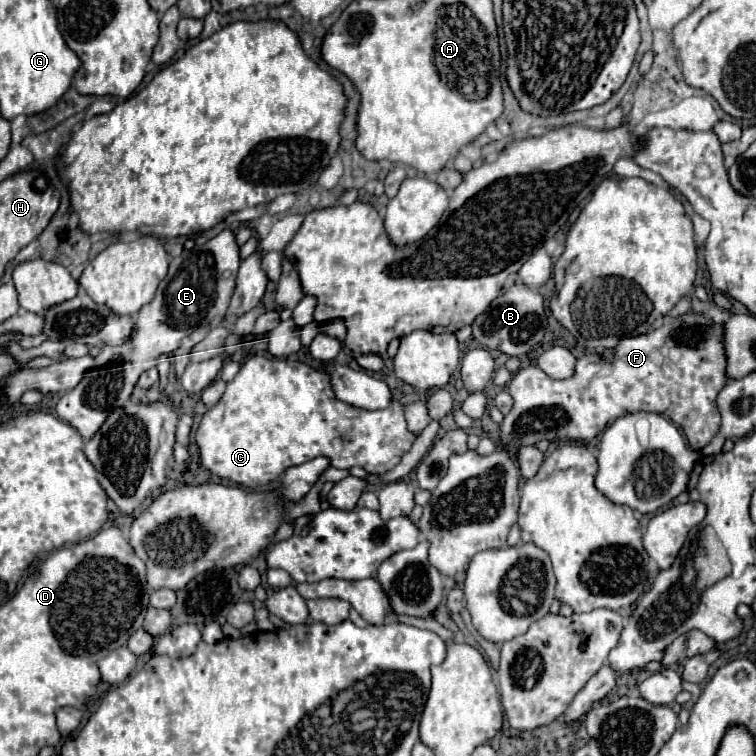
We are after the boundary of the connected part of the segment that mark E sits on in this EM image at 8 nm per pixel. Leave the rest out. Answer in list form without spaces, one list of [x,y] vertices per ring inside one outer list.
[[[223,230],[203,246],[183,250],[181,256],[173,258],[165,280],[157,286],[155,298],[137,312],[129,340],[121,346],[101,348],[101,352],[95,356],[97,364],[87,370],[83,380],[59,400],[55,408],[59,418],[77,428],[85,440],[91,440],[99,426],[103,426],[107,420],[107,414],[131,398],[139,376],[145,370],[157,366],[161,354],[177,350],[185,336],[189,336],[199,326],[207,326],[215,316],[225,316],[231,294],[235,290],[239,264],[239,246],[231,230]]]

